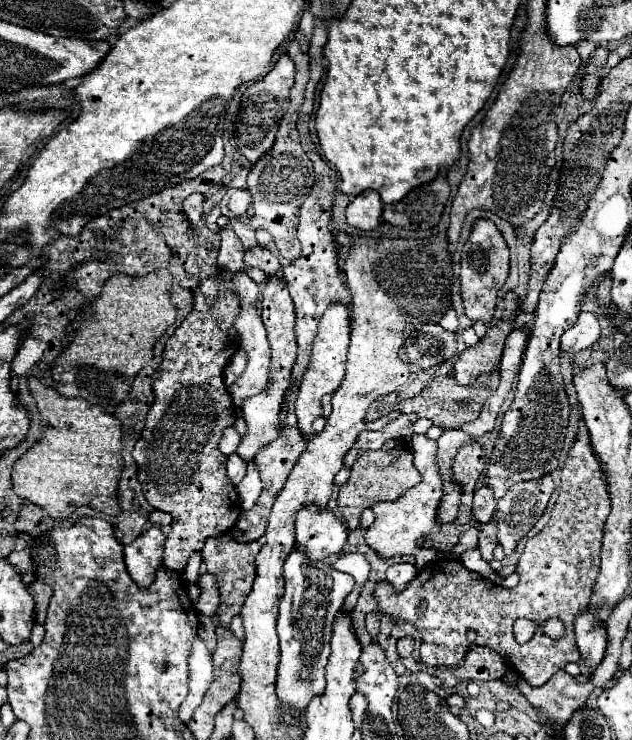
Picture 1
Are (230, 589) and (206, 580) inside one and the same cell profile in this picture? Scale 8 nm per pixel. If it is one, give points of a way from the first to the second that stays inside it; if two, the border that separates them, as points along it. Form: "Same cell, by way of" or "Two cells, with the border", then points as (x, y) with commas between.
Two cells, with the border (199, 617), (208, 618), (215, 616), (216, 612), (219, 612), (220, 591), (218, 582), (216, 582), (216, 577), (208, 574)

